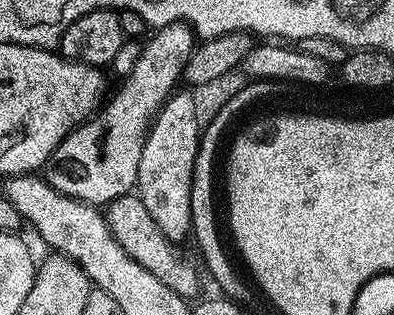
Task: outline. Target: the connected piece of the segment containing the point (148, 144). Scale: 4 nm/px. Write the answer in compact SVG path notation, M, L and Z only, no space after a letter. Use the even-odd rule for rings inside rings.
M172 93L159 109L154 122L150 123L147 139L141 148L141 164L137 168L135 184L137 196L145 204L145 212L153 216L157 228L172 244L179 244L183 237L191 234L191 186L195 182L195 157L199 154L201 122L199 126L199 106L191 94Z

